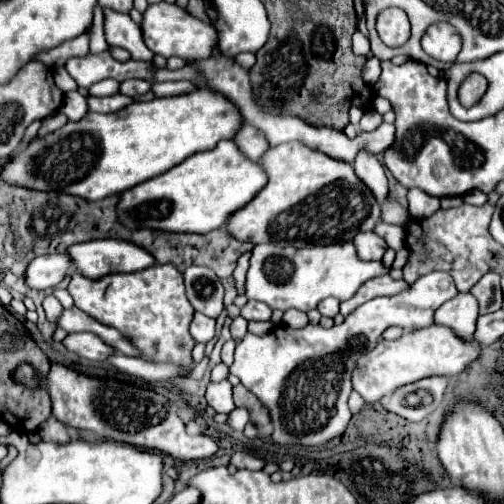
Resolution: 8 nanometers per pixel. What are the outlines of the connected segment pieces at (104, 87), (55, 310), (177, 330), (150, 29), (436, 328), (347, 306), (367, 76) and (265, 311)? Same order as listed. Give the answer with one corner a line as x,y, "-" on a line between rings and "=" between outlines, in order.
103,79
95,85
89,87
89,95
95,95
95,97
103,97
103,95
113,95
119,91
119,83
115,83
113,79
=
47,295
47,297
45,297
45,301
43,301
43,309
45,309
47,319
49,319
51,323
55,323
55,319
57,319
57,317
61,315
61,311
63,311
61,303
59,303
53,295
=
157,263
157,265
137,271
137,273
113,273
113,275
105,275
101,279
87,279
79,271
75,271
67,289
69,289
71,297
75,299
75,307
79,307
81,311
85,311
89,317
97,319
103,325
111,325
111,327
119,329
125,337
129,337
141,349
143,359
151,359
151,361
169,359
171,363
187,367
187,375
189,375
191,351
195,347
195,341
189,335
193,307
191,307
189,299
185,297
183,275
173,265
159,265
=
165,1
149,5
149,9
143,13
143,39
145,45
163,57
181,57
185,61
197,61
197,59
209,59
213,55
213,49
219,43
219,33
213,23
201,21
189,11
181,9
179,5
169,5
=
433,323
429,327
409,331
397,341
379,341
373,351
365,353
357,361
357,367
353,371
353,389
367,403
377,403
381,397
391,395
397,387
413,383
417,379
431,375
459,375
473,361
477,361
477,357
481,357
481,351
483,347
475,339
463,341
455,335
453,329
=
385,275
385,277
373,277
369,281
365,281
351,299
347,299
347,301
341,303
341,315
347,317
349,313
353,313
353,309
357,309
359,305
363,305
365,301
369,301
373,297
379,297
379,295
383,295
383,297
397,295
397,293
401,293
407,287
409,285
405,281
395,281
389,275
=
371,57
367,59
365,67
363,67
363,81
371,87
377,83
377,77
381,75
381,61
377,57
=
247,301
247,305
241,309
241,315
247,321
269,321
271,309
261,301

